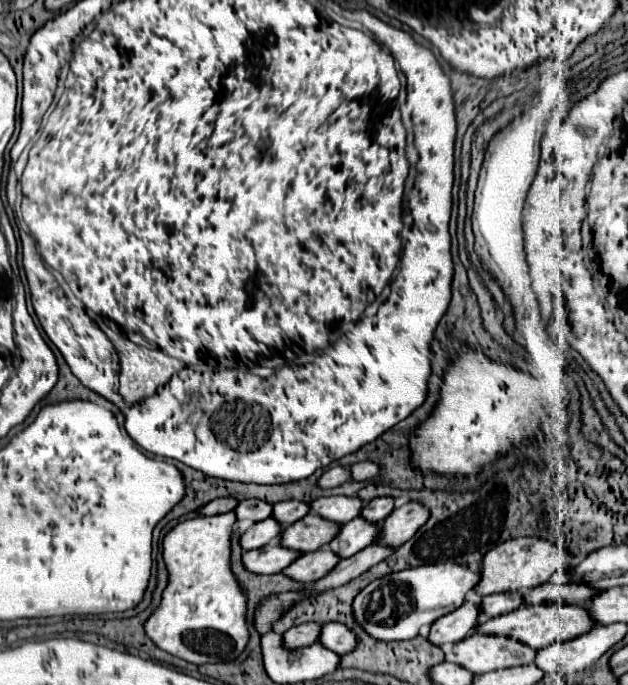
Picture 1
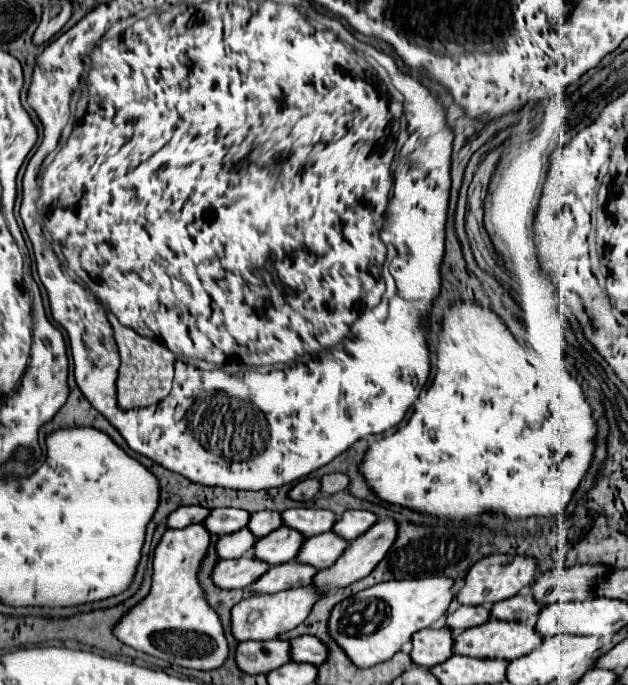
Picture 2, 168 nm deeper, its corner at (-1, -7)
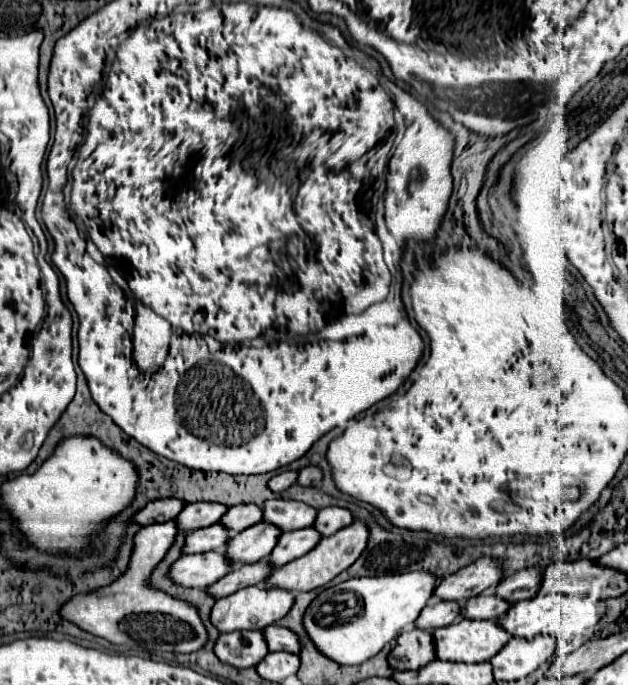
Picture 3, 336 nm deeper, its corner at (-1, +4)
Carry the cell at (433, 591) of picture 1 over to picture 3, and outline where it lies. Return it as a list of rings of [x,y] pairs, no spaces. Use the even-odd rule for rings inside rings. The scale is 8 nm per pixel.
[[[430,572],[384,574],[374,578],[352,578],[322,590],[308,612],[304,612],[304,630],[322,656],[342,664],[356,666],[376,656],[402,628],[410,628],[428,598],[432,596],[436,578]]]

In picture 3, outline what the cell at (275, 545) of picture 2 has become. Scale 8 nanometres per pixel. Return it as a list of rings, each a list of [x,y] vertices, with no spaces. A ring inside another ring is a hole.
[[[258,522],[240,534],[232,534],[228,538],[224,556],[230,564],[254,564],[272,552],[280,534],[282,532],[278,528],[272,528],[272,524]]]

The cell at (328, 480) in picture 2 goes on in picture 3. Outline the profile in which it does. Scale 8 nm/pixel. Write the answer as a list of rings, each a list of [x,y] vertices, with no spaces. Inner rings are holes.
[[[306,466],[298,472],[296,484],[300,486],[320,486],[320,482],[322,482],[322,472],[316,466]]]

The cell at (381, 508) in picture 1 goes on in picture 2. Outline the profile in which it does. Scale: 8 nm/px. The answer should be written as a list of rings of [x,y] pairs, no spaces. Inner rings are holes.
[[[362,509],[346,511],[344,515],[338,517],[334,531],[344,539],[354,541],[356,537],[364,535],[364,531],[368,531],[368,527],[372,527],[372,523],[376,523],[376,519],[378,517],[372,511],[362,511]]]

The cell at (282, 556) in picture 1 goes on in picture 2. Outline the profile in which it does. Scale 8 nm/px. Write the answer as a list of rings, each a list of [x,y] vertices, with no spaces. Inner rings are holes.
[[[252,555],[220,561],[214,569],[214,583],[222,589],[246,589],[250,583],[256,583],[256,579],[260,579],[260,575],[264,575],[268,569],[268,563],[252,559]]]

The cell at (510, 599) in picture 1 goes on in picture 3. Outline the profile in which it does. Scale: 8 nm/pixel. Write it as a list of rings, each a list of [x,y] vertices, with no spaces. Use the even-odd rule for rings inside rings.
[[[438,600],[438,602],[430,602],[424,608],[424,612],[420,612],[414,626],[424,630],[424,632],[430,632],[430,630],[444,628],[444,626],[452,624],[458,616],[460,616],[460,604],[458,602],[442,602],[442,600]]]

